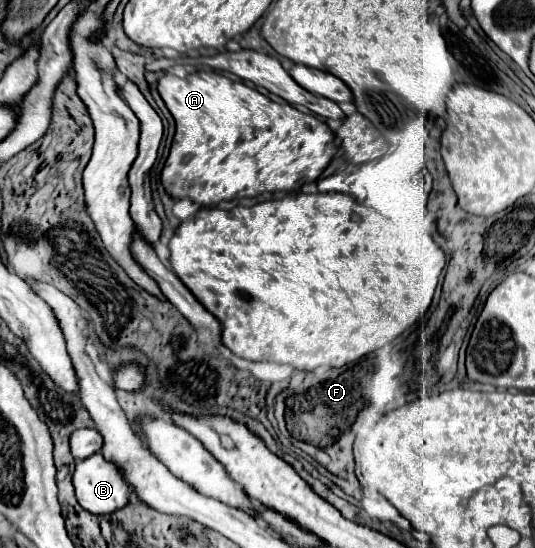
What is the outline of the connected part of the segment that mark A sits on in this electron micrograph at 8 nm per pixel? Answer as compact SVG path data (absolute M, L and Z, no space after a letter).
M193 72L185 78L165 74L159 80L159 94L177 126L169 158L161 172L161 182L173 198L187 196L201 206L209 206L263 192L295 192L303 184L317 180L335 154L333 132L323 120L303 114L291 104L275 102L245 82L229 80L219 72Z

